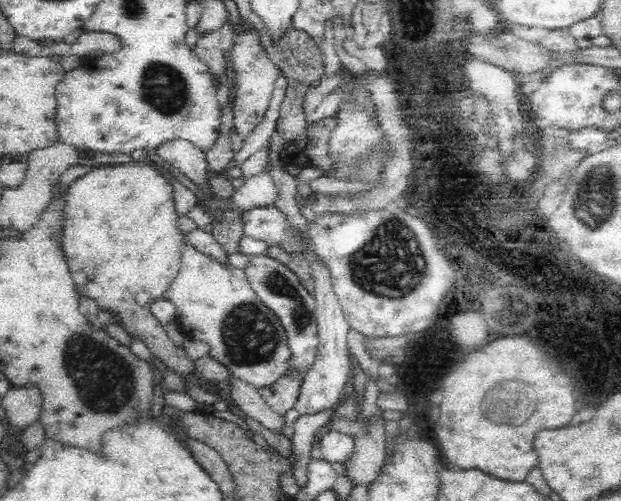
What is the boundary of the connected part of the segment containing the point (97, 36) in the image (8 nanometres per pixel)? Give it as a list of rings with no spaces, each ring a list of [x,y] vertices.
[[[83,32],[73,44],[67,45],[65,42],[55,42],[51,47],[51,53],[66,53],[76,55],[81,59],[90,57],[95,52],[107,54],[115,52],[121,48],[121,42],[115,35],[108,32]]]

